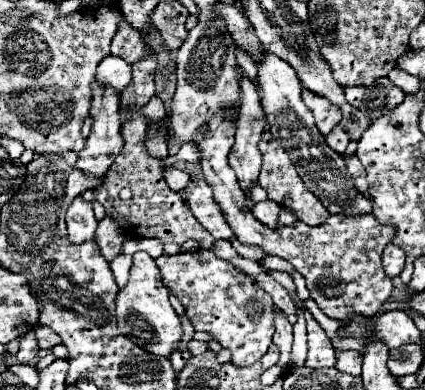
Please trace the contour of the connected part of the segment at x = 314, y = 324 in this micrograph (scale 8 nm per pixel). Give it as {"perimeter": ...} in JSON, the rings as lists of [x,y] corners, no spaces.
{"perimeter":[[[291,294],[291,300],[303,308],[307,318],[307,358],[305,366],[309,368],[323,368],[323,366],[335,366],[335,350],[331,346],[331,340],[327,338],[325,330],[319,326],[319,322],[313,318],[313,314],[303,306],[303,300],[297,294]]]}

